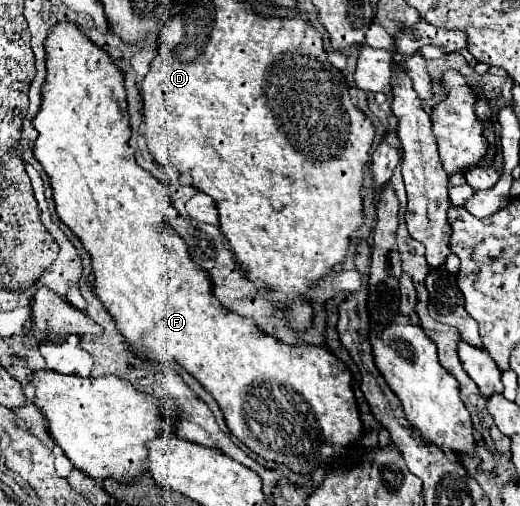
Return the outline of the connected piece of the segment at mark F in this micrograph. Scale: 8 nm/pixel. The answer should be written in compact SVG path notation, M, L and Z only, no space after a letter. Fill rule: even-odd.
M60 22L60 24L56 24L52 28L52 32L46 38L46 64L48 64L48 76L46 76L46 82L42 86L42 108L40 108L40 112L36 114L36 118L32 122L34 128L40 134L38 140L34 142L34 156L42 164L44 172L50 176L50 186L54 190L54 202L56 202L58 218L80 238L82 246L92 256L94 292L96 292L96 296L100 298L100 302L104 304L108 314L114 318L118 332L126 338L126 342L130 344L134 354L140 356L140 358L156 360L156 362L178 362L218 402L218 406L224 412L224 420L226 420L230 432L242 444L246 444L252 452L256 452L264 460L284 464L286 468L290 468L296 474L312 474L326 460L336 460L336 458L342 458L342 456L350 456L352 454L352 444L362 438L362 422L360 422L358 406L356 406L354 392L352 392L352 386L350 386L350 382L352 382L350 370L330 350L326 350L322 346L286 346L286 344L278 342L274 336L260 332L252 320L242 318L242 316L238 316L234 312L228 312L226 308L218 304L218 300L214 298L213 287L208 274L200 266L196 266L196 262L190 258L190 254L186 250L184 240L166 222L164 210L170 206L168 188L160 180L156 180L150 172L140 168L136 164L136 160L134 160L134 150L128 144L128 140L130 140L130 116L128 116L128 110L126 110L124 76L114 66L110 56L102 48L94 46L76 26L72 26L70 22Z

